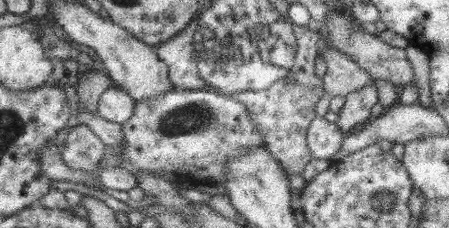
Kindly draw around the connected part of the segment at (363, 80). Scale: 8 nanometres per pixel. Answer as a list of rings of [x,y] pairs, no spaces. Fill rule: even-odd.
[[[326,46],[324,50],[319,50],[318,55],[326,62],[327,73],[323,76],[323,98],[315,106],[317,118],[323,118],[330,107],[331,99],[335,96],[347,97],[351,92],[361,91],[361,88],[367,87],[372,82],[370,75],[361,69],[355,62],[351,61],[347,55],[339,52],[339,48]]]

